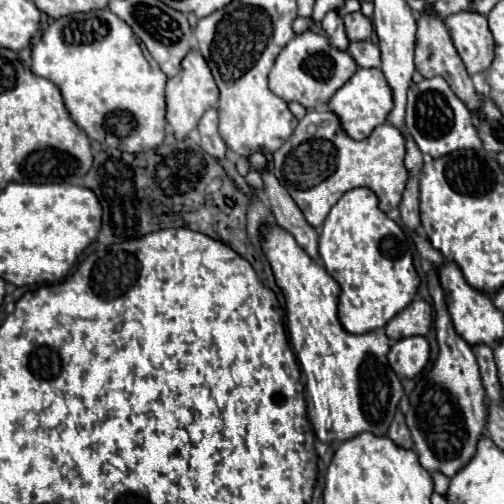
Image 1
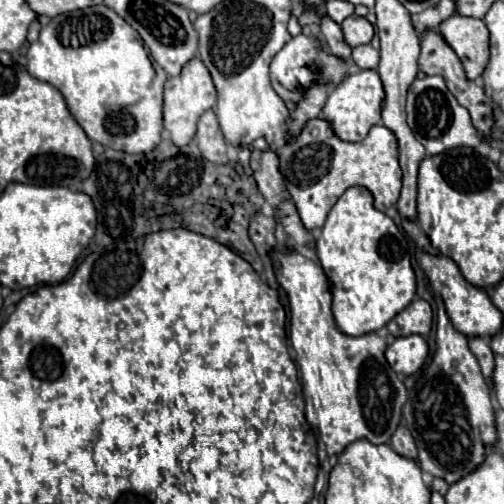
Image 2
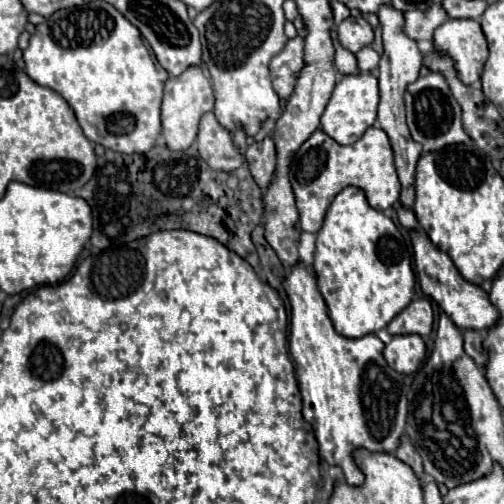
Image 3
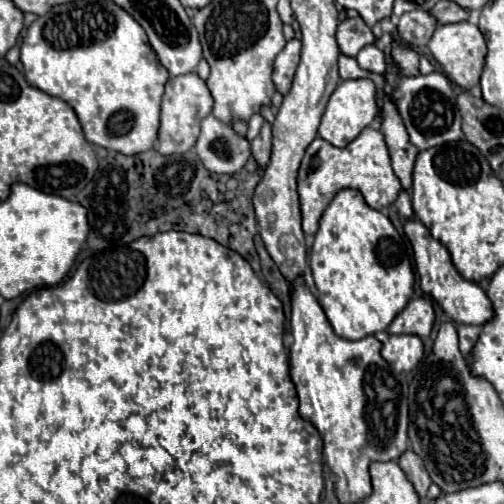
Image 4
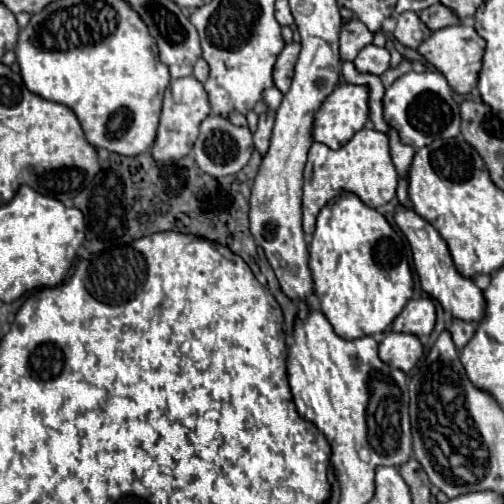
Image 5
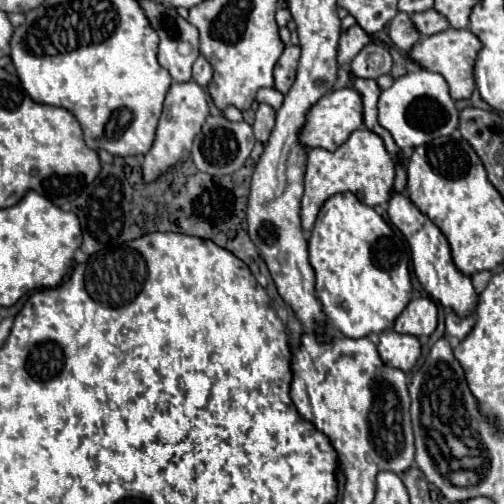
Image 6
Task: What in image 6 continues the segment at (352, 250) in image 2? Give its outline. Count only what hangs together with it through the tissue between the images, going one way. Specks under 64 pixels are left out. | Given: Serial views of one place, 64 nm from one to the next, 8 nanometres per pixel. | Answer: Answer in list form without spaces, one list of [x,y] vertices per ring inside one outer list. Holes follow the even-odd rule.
[[[342,192],[332,196],[318,214],[318,220],[310,238],[310,264],[316,274],[316,296],[322,304],[324,314],[334,330],[342,332],[346,338],[362,338],[372,332],[384,332],[392,326],[396,316],[406,308],[412,296],[410,284],[410,248],[402,242],[374,208],[362,204],[352,192]]]

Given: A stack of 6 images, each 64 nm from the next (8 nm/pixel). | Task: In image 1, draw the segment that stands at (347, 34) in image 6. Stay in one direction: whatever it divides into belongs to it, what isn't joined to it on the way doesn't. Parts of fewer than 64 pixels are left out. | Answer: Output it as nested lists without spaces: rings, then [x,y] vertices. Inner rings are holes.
[[[352,12],[344,16],[348,40],[368,40],[372,34],[372,22],[362,12]]]

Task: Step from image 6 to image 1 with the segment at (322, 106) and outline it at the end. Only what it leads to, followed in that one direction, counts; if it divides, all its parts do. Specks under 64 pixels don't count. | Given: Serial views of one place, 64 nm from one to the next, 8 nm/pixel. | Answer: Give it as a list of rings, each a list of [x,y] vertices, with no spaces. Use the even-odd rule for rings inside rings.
[[[360,68],[356,74],[330,98],[328,108],[338,114],[344,132],[354,140],[364,140],[372,134],[372,130],[388,120],[388,114],[394,106],[392,88],[388,86],[382,70],[378,68]]]

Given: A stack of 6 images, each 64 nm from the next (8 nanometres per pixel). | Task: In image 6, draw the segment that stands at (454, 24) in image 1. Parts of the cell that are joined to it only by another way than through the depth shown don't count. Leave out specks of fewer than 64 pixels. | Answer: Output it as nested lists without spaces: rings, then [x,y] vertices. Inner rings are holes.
[[[446,28],[444,32],[422,38],[420,44],[416,44],[416,48],[410,50],[410,56],[422,68],[442,74],[444,80],[450,86],[450,96],[454,100],[462,100],[462,98],[470,98],[470,94],[474,90],[474,62],[476,62],[480,48],[482,48],[482,42],[470,30],[466,30],[466,28],[464,30]]]

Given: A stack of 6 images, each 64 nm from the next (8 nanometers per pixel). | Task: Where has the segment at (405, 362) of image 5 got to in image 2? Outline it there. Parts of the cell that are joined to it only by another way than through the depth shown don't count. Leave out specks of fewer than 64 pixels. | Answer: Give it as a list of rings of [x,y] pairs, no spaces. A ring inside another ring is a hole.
[[[402,336],[396,338],[388,350],[386,360],[392,366],[394,372],[410,376],[426,362],[428,356],[428,344],[422,336]]]

